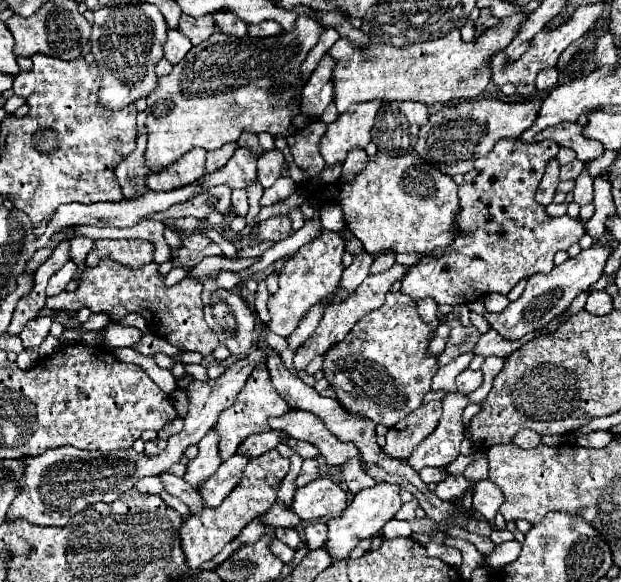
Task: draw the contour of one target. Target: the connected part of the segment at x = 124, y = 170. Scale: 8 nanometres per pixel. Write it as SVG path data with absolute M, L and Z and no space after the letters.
M142 128L136 138L136 150L116 167L115 175L122 185L122 194L126 200L132 200L146 190L144 180L148 176L148 170L144 166L144 148L146 148L146 130Z

